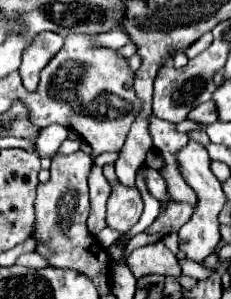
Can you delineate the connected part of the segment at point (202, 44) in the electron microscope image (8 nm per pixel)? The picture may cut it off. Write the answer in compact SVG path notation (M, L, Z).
M208 32L208 34L204 34L204 38L196 40L188 50L184 50L184 54L186 54L188 58L194 58L194 56L198 56L202 50L206 50L210 44L212 44L212 32Z

